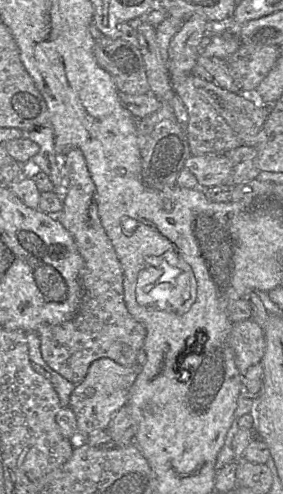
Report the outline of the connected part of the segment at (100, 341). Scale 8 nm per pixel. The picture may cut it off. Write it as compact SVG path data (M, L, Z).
M69 150L65 156L68 175L67 194L63 198L60 222L74 238L84 260L82 300L73 319L58 324L40 325L40 350L48 367L66 380L78 384L97 359L109 358L122 366L138 366L137 354L143 348L145 327L128 312L124 302L123 270L114 247L98 215L96 189L82 151Z

